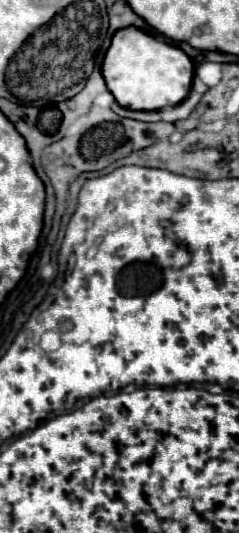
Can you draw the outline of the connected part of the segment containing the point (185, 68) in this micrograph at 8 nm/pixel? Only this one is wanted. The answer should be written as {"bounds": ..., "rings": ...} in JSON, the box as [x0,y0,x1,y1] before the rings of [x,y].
{"bounds":[101,27,193,111],"rings":[[[125,27],[113,35],[101,73],[105,77],[107,89],[121,107],[157,111],[167,105],[177,105],[187,97],[193,81],[193,63],[183,49],[159,41],[141,29]]]}

